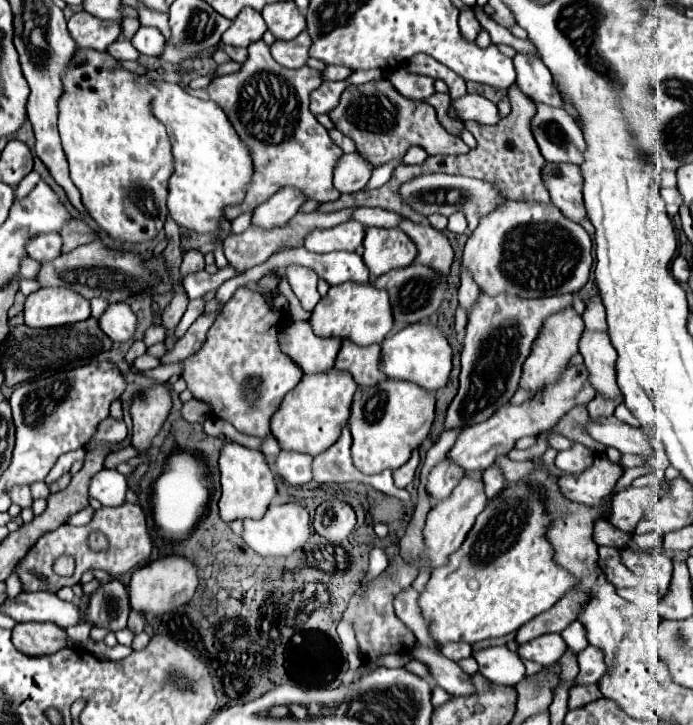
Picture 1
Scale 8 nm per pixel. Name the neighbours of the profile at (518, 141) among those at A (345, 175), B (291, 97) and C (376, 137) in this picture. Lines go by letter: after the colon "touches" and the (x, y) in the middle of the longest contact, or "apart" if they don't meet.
A: touches (351, 192)
B: touches (331, 201)
C: touches (449, 154)

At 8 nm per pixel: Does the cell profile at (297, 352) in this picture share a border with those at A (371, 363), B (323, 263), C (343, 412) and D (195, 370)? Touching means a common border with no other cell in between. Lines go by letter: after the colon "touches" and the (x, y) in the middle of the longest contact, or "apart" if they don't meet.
A: touches (337, 353)
B: apart
C: touches (318, 372)
D: touches (285, 354)

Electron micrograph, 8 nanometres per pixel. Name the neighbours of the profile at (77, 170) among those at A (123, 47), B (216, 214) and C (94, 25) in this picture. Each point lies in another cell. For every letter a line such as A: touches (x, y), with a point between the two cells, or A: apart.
A: touches (113, 56)
B: touches (170, 146)
C: touches (92, 48)

